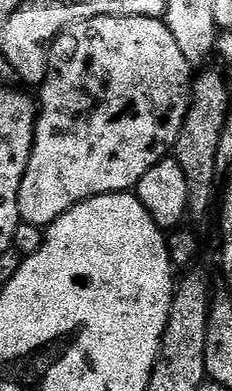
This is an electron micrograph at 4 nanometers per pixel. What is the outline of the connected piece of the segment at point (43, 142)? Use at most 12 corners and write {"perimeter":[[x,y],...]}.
{"perimeter":[[160,17],[49,47],[21,220],[136,190],[194,66]]}

